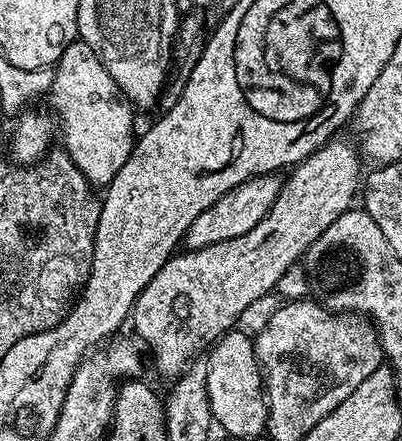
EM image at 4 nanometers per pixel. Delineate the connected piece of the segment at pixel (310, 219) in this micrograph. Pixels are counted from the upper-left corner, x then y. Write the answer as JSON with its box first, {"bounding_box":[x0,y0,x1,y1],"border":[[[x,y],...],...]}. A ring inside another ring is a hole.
{"bounding_box":[129,139,361,379],"border":[[[332,139],[321,146],[316,153],[311,153],[304,161],[290,170],[291,173],[279,186],[279,194],[271,210],[253,227],[253,231],[245,231],[245,235],[237,235],[237,239],[225,239],[225,243],[213,243],[209,247],[187,249],[176,252],[149,279],[149,283],[135,300],[129,318],[130,324],[135,324],[134,336],[147,344],[151,357],[155,360],[155,369],[163,377],[178,379],[186,373],[190,361],[199,352],[211,347],[224,333],[234,330],[240,323],[239,316],[250,305],[255,305],[267,292],[274,290],[279,280],[293,265],[306,254],[307,248],[332,225],[342,213],[347,212],[356,204],[355,192],[361,189],[359,177],[359,161],[361,153],[347,141]]]}

